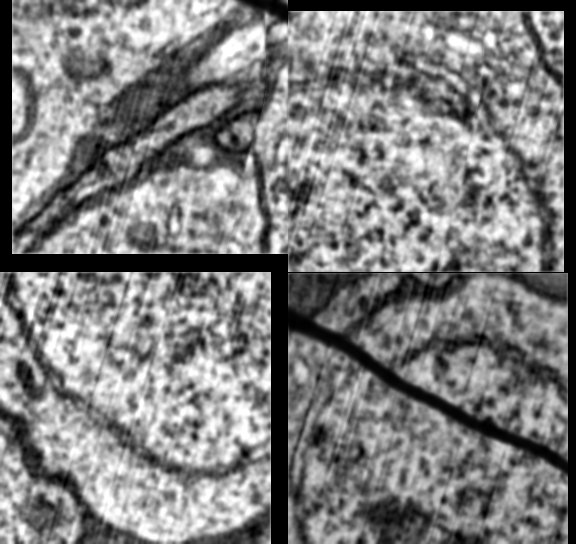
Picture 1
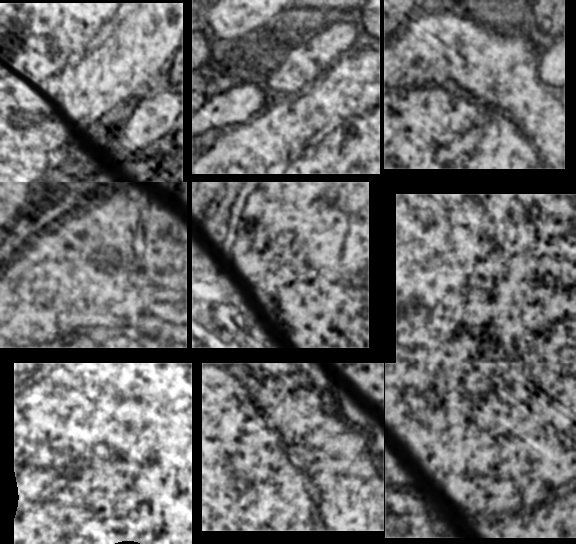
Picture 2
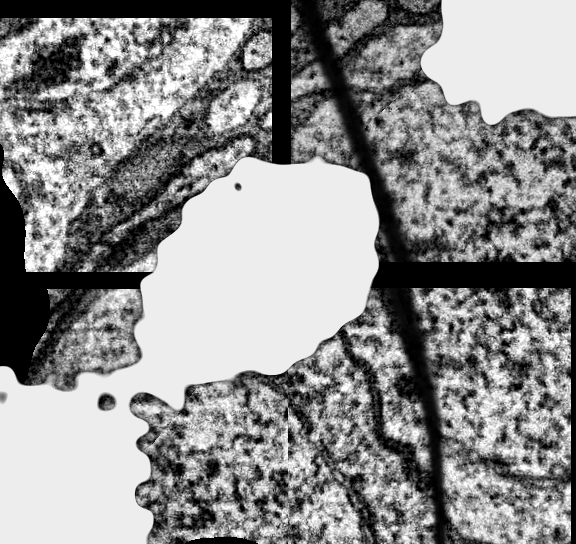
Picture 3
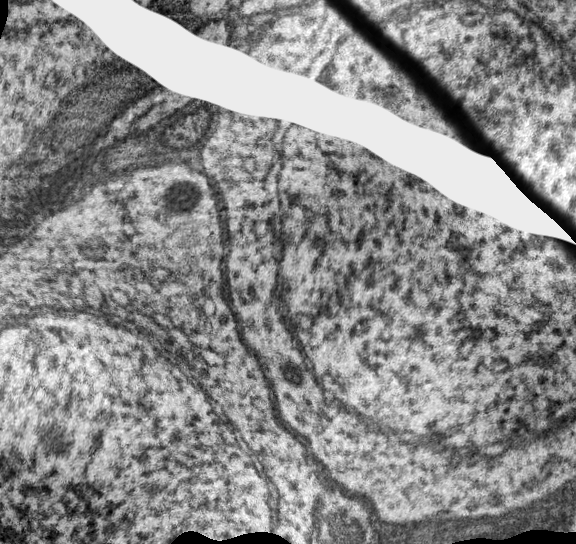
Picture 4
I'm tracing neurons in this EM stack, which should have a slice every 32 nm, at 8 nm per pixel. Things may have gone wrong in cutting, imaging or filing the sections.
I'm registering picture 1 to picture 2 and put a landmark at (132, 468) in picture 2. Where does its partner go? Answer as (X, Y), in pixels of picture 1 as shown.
(365, 195)

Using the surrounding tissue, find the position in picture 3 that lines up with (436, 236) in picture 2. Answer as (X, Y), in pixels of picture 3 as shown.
(489, 159)

